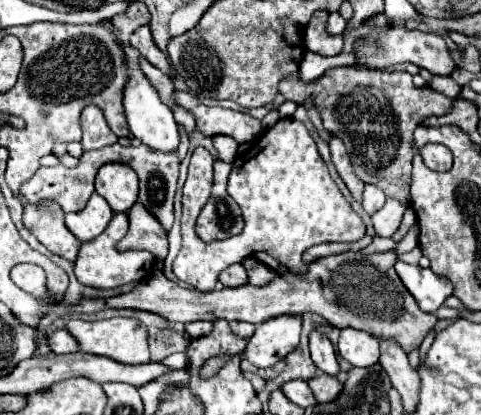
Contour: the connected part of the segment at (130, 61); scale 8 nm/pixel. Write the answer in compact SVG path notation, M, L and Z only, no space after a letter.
M103 20L99 22L99 26L105 26L109 32L115 34L117 42L121 42L121 48L125 50L125 72L127 72L127 80L125 80L125 90L123 90L123 106L125 106L125 116L131 128L131 134L135 138L139 138L143 144L155 148L155 150L175 150L179 146L179 132L177 132L177 122L173 118L173 112L167 104L161 102L157 90L153 90L153 84L145 80L145 74L141 74L141 66L139 66L139 52L135 48L131 48L127 42L123 42L119 38L117 28L113 26L111 20Z

